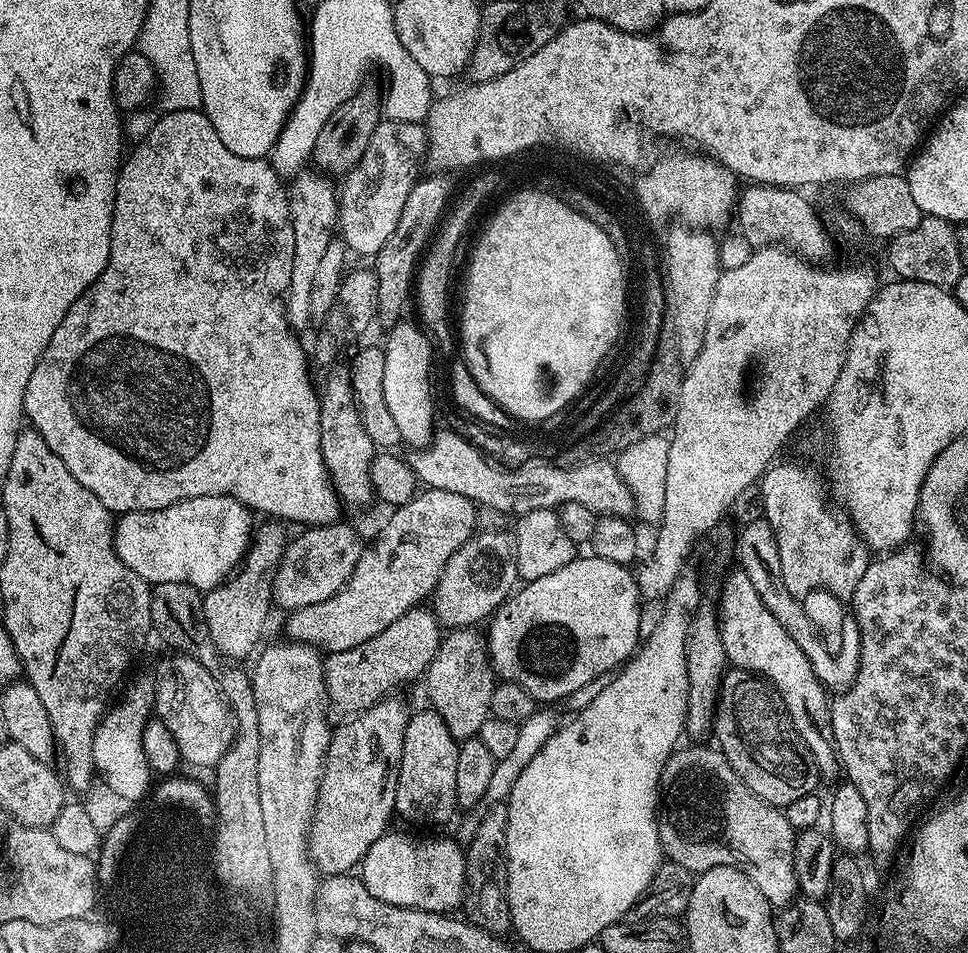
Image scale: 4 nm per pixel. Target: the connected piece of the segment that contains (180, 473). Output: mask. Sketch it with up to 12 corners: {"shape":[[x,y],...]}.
{"shape":[[120,165],[24,416],[113,514],[341,519],[285,181]]}

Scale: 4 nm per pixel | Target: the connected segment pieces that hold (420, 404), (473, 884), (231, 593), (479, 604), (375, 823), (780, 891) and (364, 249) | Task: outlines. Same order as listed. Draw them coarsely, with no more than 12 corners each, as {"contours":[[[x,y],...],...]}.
{"contours":[[[391,325],[382,390],[409,449],[436,424],[431,339]],[[508,805],[483,813],[466,848],[467,919],[504,934],[512,915],[492,877],[506,857]],[[274,522],[253,531],[237,573],[204,595],[227,659],[256,651],[287,547]],[[473,535],[430,597],[445,629],[487,621],[517,587],[513,537]],[[410,708],[332,734],[310,859],[342,876],[389,831]],[[712,748],[673,752],[660,846],[797,899],[797,831]],[[381,119],[338,192],[338,236],[375,258],[428,154],[423,123]]]}

